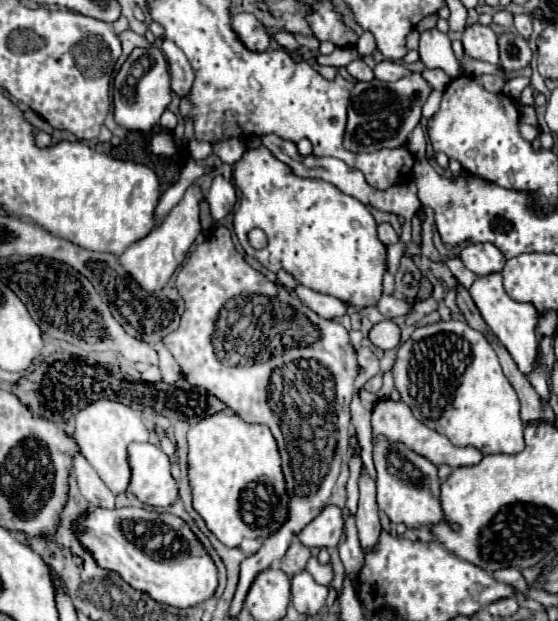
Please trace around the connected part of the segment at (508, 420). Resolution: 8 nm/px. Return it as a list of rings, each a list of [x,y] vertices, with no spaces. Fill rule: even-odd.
[[[436,322],[436,324],[430,324],[430,326],[422,326],[422,328],[416,328],[414,334],[410,336],[408,342],[400,344],[398,348],[398,358],[394,362],[394,384],[396,388],[400,390],[400,398],[412,408],[414,416],[426,424],[428,428],[434,428],[438,430],[440,434],[444,434],[454,446],[474,446],[478,448],[482,454],[518,454],[524,450],[526,442],[524,442],[524,422],[520,420],[520,402],[518,402],[518,394],[514,392],[514,388],[510,386],[508,378],[502,374],[502,368],[500,368],[500,362],[498,362],[498,356],[494,352],[494,348],[488,344],[488,340],[484,338],[482,332],[478,330],[472,330],[466,322]]]

